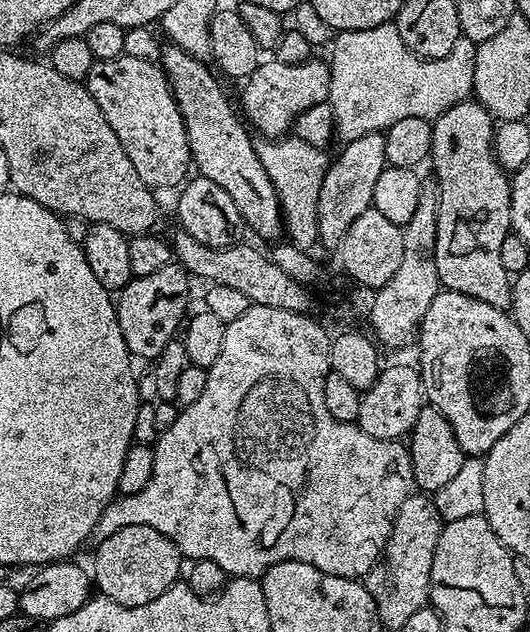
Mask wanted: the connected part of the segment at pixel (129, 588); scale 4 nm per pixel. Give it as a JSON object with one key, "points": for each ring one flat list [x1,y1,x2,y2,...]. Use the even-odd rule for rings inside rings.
{"points":[[122,527,122,531,114,531,114,535,99,542,95,548,96,558,90,564,95,588,119,605,149,605,181,580,182,554,166,535,162,535,162,531,154,531,154,527]]}

